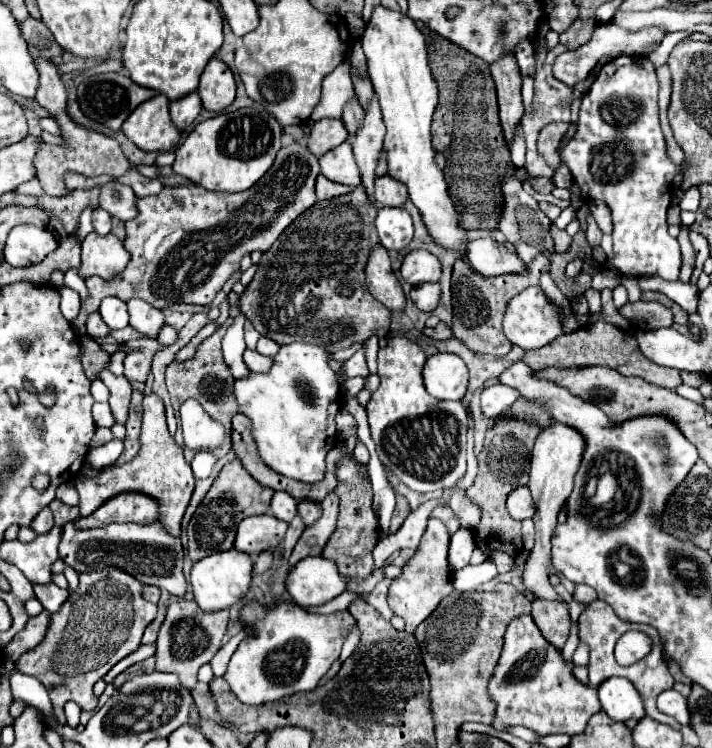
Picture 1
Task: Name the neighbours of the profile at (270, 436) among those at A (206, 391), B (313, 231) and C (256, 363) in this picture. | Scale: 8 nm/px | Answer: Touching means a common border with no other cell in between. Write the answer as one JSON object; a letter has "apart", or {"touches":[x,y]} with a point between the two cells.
{"A":{"touches":[234,396]},"B":{"touches":[309,343]},"C":{"touches":[266,371]}}

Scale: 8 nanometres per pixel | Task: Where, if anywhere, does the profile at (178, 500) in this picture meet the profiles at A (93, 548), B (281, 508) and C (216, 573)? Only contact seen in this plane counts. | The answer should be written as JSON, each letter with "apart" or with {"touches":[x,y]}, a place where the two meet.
{"A":{"touches":[166,531]},"B":"apart","C":"apart"}

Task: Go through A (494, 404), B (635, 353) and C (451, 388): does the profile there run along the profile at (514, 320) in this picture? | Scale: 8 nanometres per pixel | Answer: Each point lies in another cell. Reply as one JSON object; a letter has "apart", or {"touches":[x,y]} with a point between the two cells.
{"A":"apart","B":{"touches":[554,340]},"C":"apart"}

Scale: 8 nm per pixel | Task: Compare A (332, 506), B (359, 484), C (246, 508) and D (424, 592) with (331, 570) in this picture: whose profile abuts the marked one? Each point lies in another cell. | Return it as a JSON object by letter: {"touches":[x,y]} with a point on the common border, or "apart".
{"A":{"touches":[304,558]},"B":{"touches":[336,566]},"C":"apart","D":"apart"}

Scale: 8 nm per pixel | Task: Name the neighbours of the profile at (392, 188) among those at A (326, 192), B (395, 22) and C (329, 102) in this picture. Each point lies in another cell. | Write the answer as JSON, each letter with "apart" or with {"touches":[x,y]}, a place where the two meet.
{"A":"apart","B":{"touches":[400,182]},"C":"apart"}

